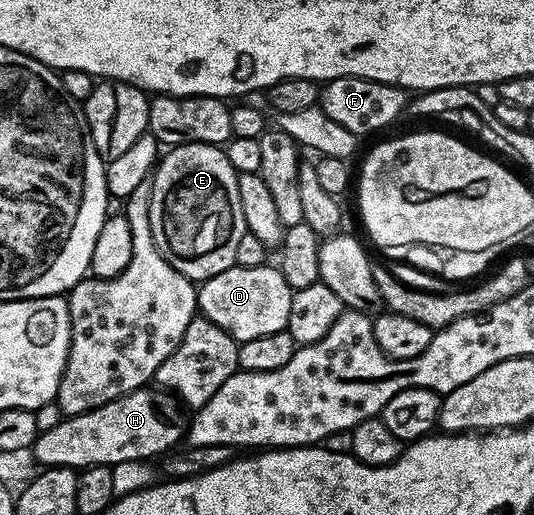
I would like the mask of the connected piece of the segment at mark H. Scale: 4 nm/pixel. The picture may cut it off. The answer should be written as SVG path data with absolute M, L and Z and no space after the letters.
M160 387L135 389L114 401L103 403L98 409L74 417L62 416L51 431L37 434L31 454L38 461L38 466L54 465L78 471L90 469L93 465L118 467L128 461L145 461L156 453L165 455L180 446L177 444L187 433L187 417L181 414L180 408L178 398Z

